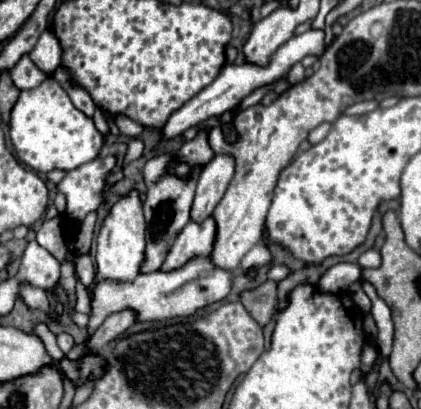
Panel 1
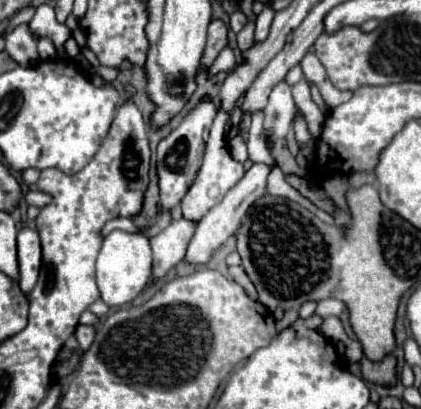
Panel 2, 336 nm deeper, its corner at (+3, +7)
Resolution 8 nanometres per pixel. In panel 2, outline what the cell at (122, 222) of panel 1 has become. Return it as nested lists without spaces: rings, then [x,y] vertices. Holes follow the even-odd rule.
[[[153,225],[141,233],[113,231],[113,233],[109,233],[109,237],[105,237],[99,257],[97,257],[97,287],[101,291],[101,299],[109,307],[121,307],[125,303],[131,303],[149,283],[149,279],[151,279],[149,237],[159,231],[161,231],[161,225]]]

